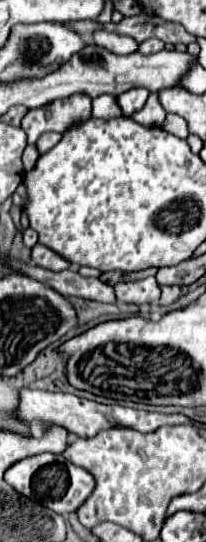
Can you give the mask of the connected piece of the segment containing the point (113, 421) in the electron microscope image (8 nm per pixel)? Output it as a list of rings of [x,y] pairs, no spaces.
[[[22,390],[20,394],[20,406],[16,412],[18,418],[24,418],[26,422],[30,420],[40,420],[42,426],[46,424],[58,424],[64,426],[70,434],[76,434],[80,438],[90,438],[98,434],[100,430],[112,428],[112,426],[126,426],[138,432],[154,432],[164,424],[188,424],[190,418],[184,414],[158,414],[158,412],[146,412],[146,410],[136,410],[136,408],[124,408],[124,406],[106,406],[98,404],[94,400],[80,398],[76,394],[64,394],[64,392],[44,392],[44,390]]]

